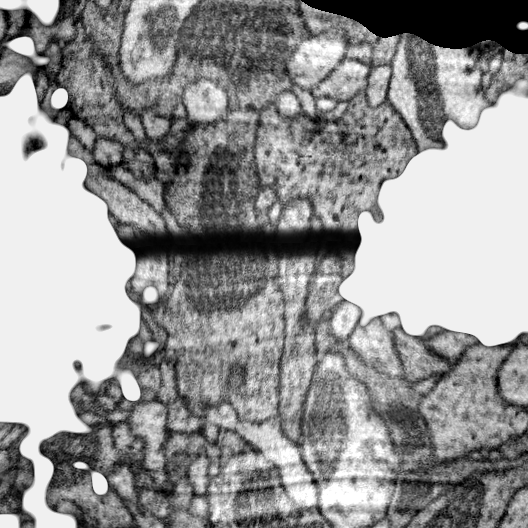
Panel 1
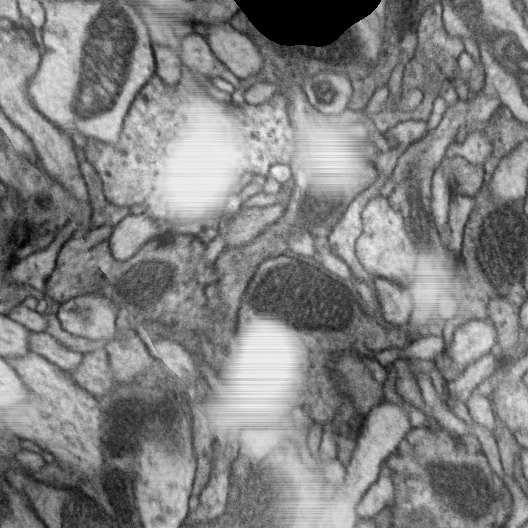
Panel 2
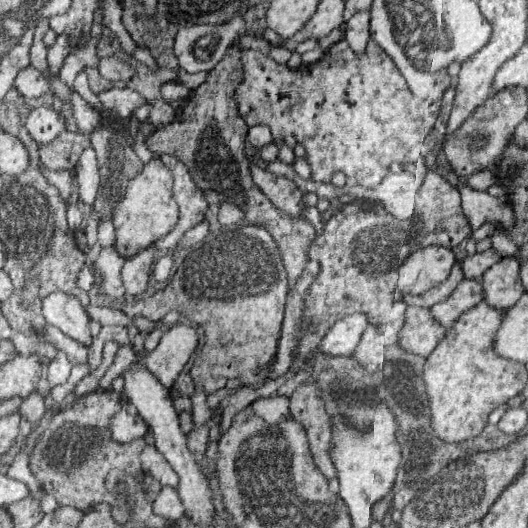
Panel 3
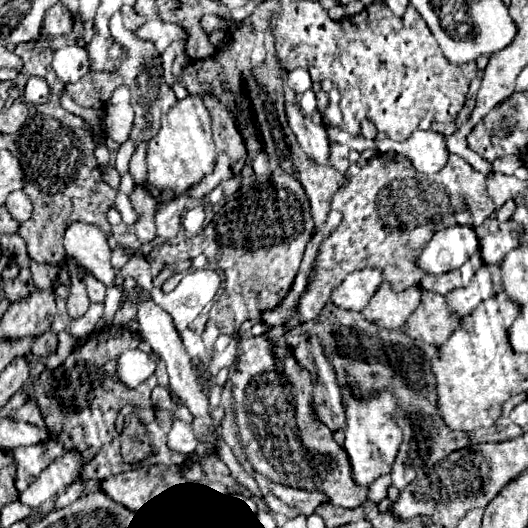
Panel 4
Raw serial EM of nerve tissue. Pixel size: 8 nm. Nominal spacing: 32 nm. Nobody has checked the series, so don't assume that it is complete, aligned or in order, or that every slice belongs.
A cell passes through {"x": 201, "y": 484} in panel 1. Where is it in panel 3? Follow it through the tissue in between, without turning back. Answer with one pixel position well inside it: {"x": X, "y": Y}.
{"x": 202, "y": 413}

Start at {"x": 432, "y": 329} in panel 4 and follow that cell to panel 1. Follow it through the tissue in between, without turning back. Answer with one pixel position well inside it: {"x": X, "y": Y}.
{"x": 419, "y": 361}

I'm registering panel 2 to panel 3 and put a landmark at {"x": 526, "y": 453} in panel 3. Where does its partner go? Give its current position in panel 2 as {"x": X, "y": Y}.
{"x": 21, "y": 491}

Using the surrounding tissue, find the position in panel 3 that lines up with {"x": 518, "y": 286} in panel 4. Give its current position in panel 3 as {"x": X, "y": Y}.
{"x": 497, "y": 298}

